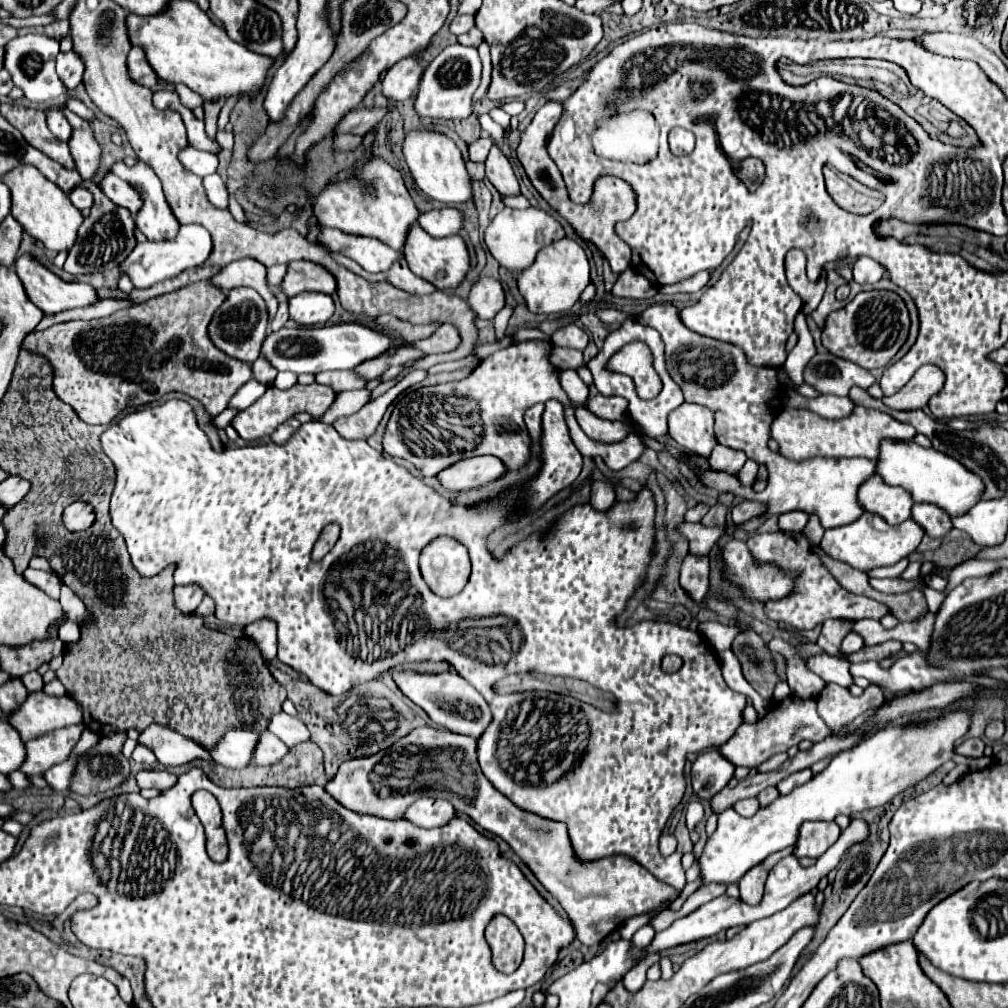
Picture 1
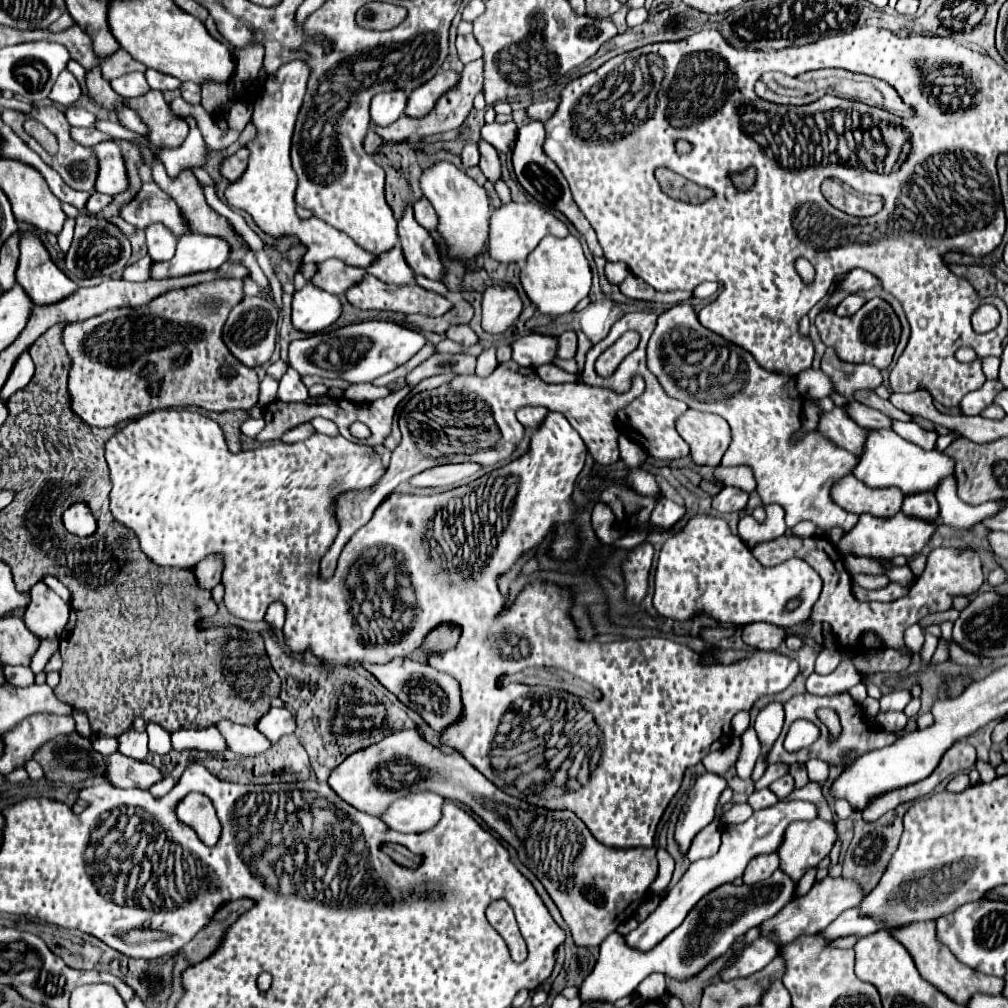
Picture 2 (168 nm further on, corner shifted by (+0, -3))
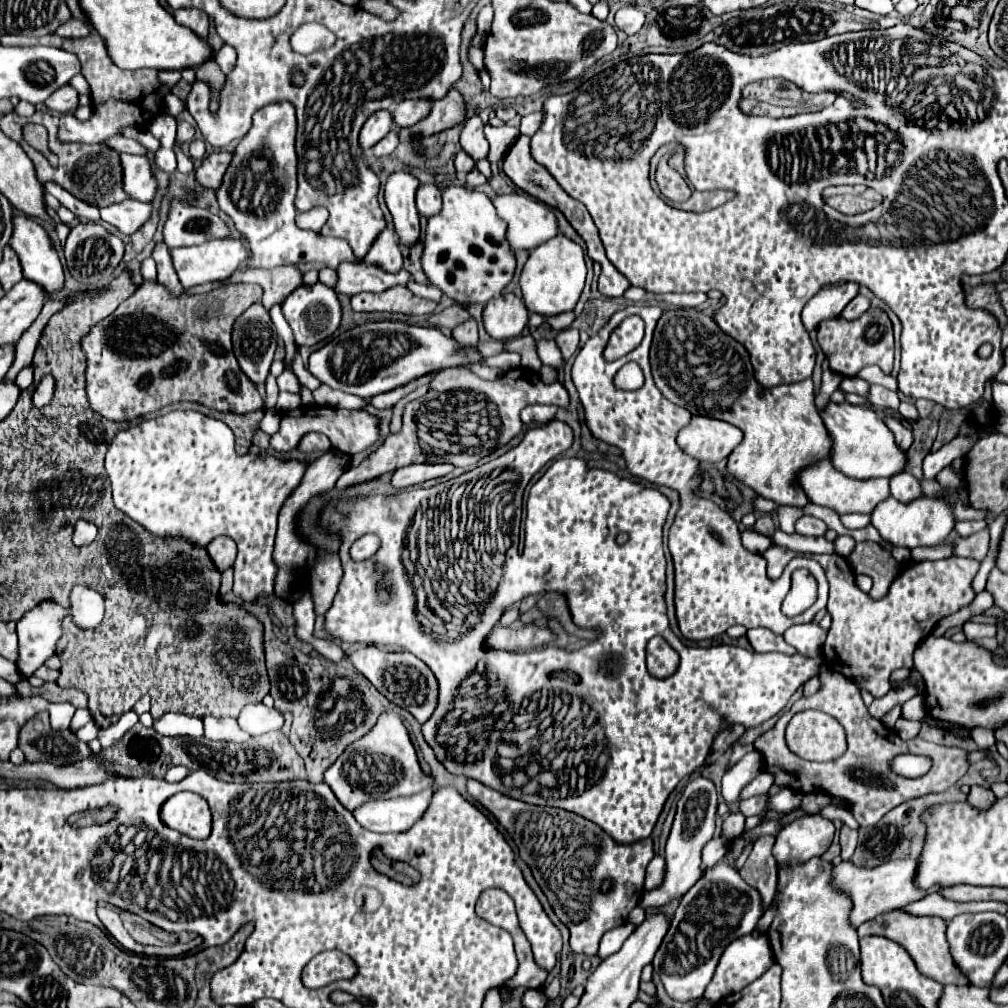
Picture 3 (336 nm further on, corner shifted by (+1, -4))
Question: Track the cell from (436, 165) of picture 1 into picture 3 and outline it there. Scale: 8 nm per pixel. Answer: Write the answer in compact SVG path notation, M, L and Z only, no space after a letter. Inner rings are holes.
M449 186L443 190L443 208L431 216L423 240L423 272L427 280L457 304L487 304L499 296L515 274L515 252L507 242L507 222L503 222L493 202L475 190Z

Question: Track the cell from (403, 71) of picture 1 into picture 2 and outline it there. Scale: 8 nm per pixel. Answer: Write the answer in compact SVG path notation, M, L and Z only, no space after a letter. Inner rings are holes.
M392 89L392 91L382 91L374 95L372 107L370 107L370 119L376 125L390 125L394 123L400 115L404 115L406 109L406 93L402 89Z

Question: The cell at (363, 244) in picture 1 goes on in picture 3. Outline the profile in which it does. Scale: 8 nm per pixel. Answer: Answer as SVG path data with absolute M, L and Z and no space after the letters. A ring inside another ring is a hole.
M289 102L267 104L253 114L253 126L233 150L233 160L223 176L217 200L221 210L231 216L237 232L249 242L251 258L243 262L245 268L275 268L301 262L323 262L329 268L337 268L341 262L357 262L351 248L341 238L321 238L295 226L295 192L297 192L297 152L295 152L295 108ZM239 170L251 170L251 174L273 174L273 182L267 186L265 198L247 200L245 192L233 192Z

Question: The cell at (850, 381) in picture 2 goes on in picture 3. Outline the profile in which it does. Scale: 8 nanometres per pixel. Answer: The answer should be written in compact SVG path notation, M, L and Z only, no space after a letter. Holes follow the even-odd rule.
M867 366L867 368L863 368L857 376L863 378L863 380L867 380L869 384L881 384L881 386L885 386L885 388L889 388L889 390L897 390L897 380L895 380L893 376L889 376L889 374L885 374L885 372L883 372L881 368L877 368L877 366Z

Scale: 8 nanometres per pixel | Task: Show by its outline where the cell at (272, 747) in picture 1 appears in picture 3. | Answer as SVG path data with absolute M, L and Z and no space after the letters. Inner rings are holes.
M203 716L203 728L205 738L209 740L225 740L225 742L245 742L249 738L247 732L243 732L235 718L215 718L215 716Z

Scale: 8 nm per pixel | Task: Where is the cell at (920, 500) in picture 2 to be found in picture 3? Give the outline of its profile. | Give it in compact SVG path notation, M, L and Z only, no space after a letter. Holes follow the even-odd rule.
M897 472L895 476L891 476L889 482L891 482L889 484L891 496L897 498L899 502L911 502L911 500L923 496L923 492L919 488L919 480L909 472Z

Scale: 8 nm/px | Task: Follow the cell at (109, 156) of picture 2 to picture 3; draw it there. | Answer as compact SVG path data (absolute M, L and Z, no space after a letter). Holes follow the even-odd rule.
M121 154L123 162L123 184L131 198L139 202L151 202L157 192L157 178L153 176L151 160L147 156Z

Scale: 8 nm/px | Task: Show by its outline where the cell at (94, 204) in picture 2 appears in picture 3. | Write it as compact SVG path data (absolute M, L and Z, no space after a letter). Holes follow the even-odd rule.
M127 200L119 206L101 208L101 220L115 226L121 234L137 232L151 218L151 204L139 200Z

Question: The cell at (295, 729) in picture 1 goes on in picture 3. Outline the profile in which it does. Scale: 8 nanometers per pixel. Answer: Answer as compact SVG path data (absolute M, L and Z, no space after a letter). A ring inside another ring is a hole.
M247 704L237 716L241 730L251 736L259 736L271 730L279 730L283 726L283 716L275 708L267 708L265 704Z

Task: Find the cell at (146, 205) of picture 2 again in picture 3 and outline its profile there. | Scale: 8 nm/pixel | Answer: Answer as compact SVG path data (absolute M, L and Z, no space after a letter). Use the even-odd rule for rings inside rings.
M173 200L173 208L165 222L165 244L169 248L205 244L215 238L229 238L227 224L209 210L189 206L181 200Z

